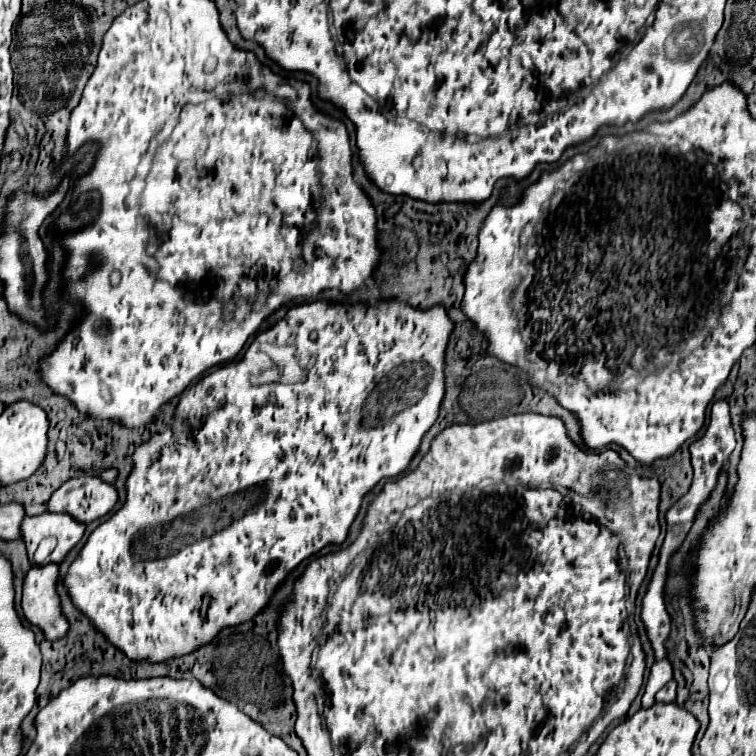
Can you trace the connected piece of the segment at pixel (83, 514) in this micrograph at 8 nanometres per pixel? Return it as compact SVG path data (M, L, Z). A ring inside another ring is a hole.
M84 477L82 485L74 489L56 489L48 501L48 511L66 513L80 523L92 523L94 519L104 517L116 501L118 493L112 485L98 477Z

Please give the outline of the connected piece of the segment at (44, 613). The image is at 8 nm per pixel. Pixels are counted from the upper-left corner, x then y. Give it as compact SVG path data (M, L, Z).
M32 565L22 585L24 617L32 625L38 625L48 641L56 641L68 631L68 621L60 611L60 599L56 595L56 579L58 565Z

